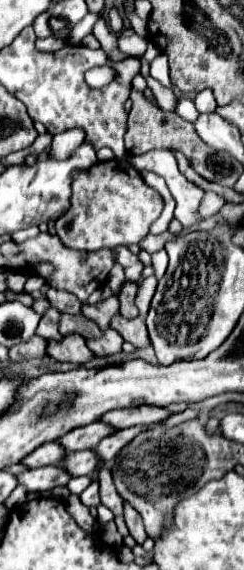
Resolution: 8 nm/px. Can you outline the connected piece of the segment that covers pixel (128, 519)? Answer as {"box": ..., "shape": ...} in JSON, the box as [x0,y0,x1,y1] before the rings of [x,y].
{"box":[125,504,147,544],"shape":[[[125,504],[125,524],[127,524],[129,534],[135,538],[137,544],[143,544],[147,540],[147,532],[141,524],[141,516],[137,516],[137,510],[129,504]]]}

